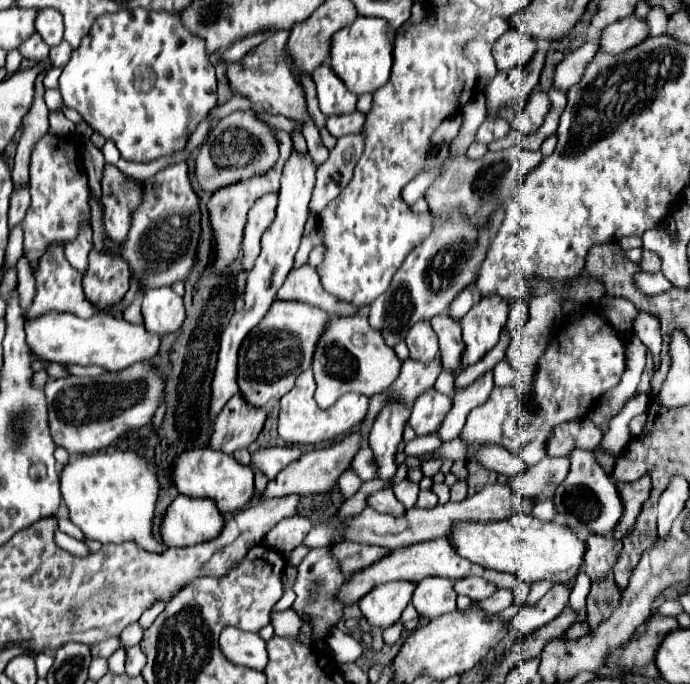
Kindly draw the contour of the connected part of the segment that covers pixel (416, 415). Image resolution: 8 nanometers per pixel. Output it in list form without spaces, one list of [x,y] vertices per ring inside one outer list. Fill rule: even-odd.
[[[431,388],[415,400],[415,406],[411,408],[409,424],[417,432],[417,436],[435,434],[441,428],[449,410],[451,410],[451,398]]]

